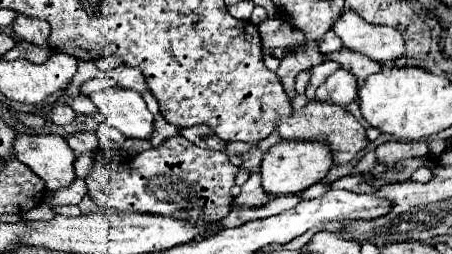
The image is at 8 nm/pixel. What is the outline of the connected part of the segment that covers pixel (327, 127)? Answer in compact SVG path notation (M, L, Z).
M319 99L307 101L307 105L305 105L301 115L287 115L287 117L279 119L277 133L283 139L313 139L313 141L325 139L325 141L329 141L335 147L333 149L335 165L349 163L369 143L367 137L365 137L365 129L359 125L359 121L353 115L349 115L349 111L345 111L339 105L323 103Z

